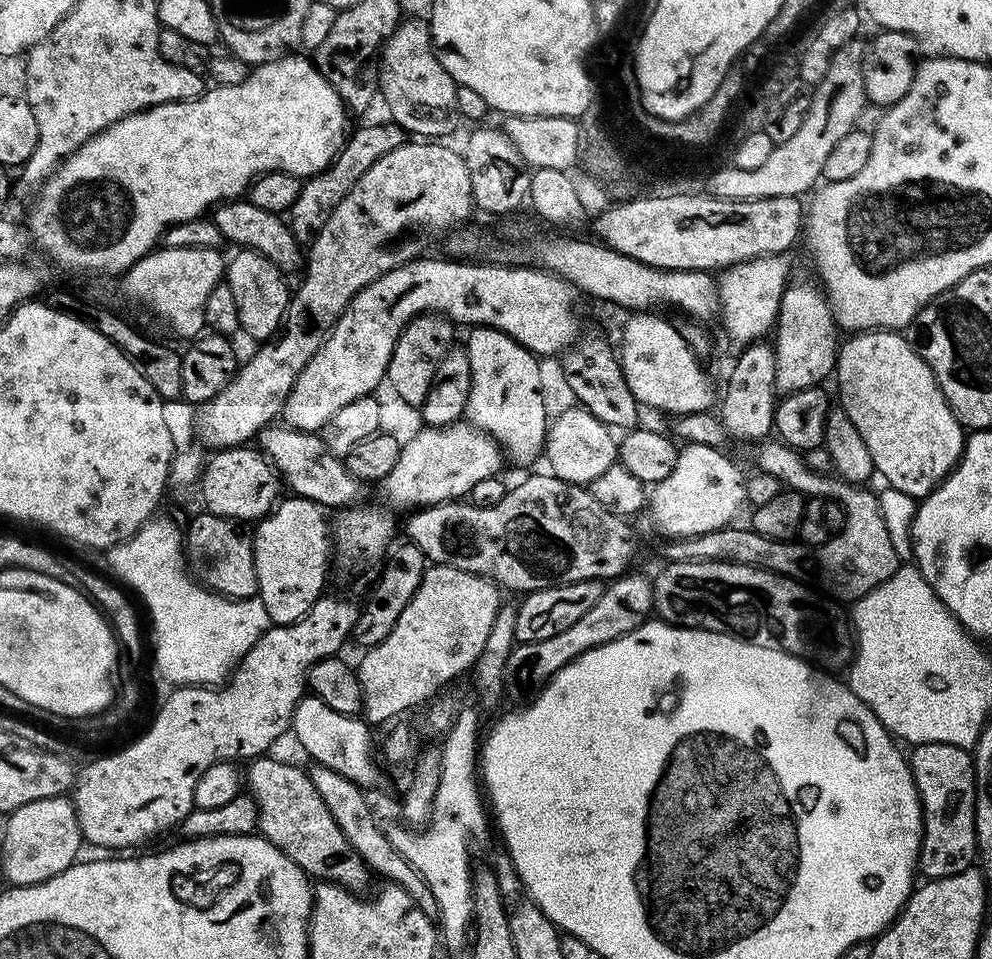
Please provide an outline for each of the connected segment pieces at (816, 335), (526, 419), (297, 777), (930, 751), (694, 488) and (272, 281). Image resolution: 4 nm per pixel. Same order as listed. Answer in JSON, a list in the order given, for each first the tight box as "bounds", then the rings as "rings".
[{"bounds":[774,283,838,394],"rings":[[[789,283],[780,298],[780,311],[776,314],[774,325],[774,374],[776,387],[784,394],[819,385],[819,380],[827,376],[829,379],[833,375],[836,366],[838,328],[827,299],[821,289],[813,284]]]},{"bounds":[466,326,550,464],"rings":[[[476,326],[466,341],[472,381],[466,419],[476,428],[481,428],[487,436],[500,445],[503,455],[516,464],[528,464],[532,456],[539,457],[544,451],[544,434],[548,431],[550,412],[544,409],[544,396],[540,393],[540,364],[533,353],[524,348],[517,340],[496,328]]]},{"bounds":[246,757,370,893],"rings":[[[255,757],[246,772],[247,791],[258,810],[259,833],[272,845],[278,846],[309,877],[320,882],[341,884],[350,892],[363,893],[370,869],[348,843],[309,773],[304,768],[270,757]]]},{"bounds":[910,742,976,880],"rings":[[[946,742],[917,744],[910,752],[910,767],[916,790],[920,795],[920,809],[924,811],[924,833],[920,839],[918,859],[919,875],[928,880],[937,880],[958,874],[967,867],[964,864],[964,852],[976,851],[976,784],[970,784],[970,800],[964,794],[964,756],[969,749],[950,746]]]},{"bounds":[646,444,746,538],"rings":[[[684,444],[683,447],[679,449],[676,453],[676,461],[674,466],[670,470],[670,474],[666,478],[662,478],[662,482],[651,485],[650,495],[646,500],[646,508],[650,513],[650,517],[655,524],[655,531],[657,533],[665,532],[665,537],[668,538],[683,538],[686,536],[701,536],[707,532],[719,532],[721,530],[727,529],[728,524],[736,515],[740,512],[740,507],[745,507],[746,501],[744,498],[744,482],[746,479],[745,473],[740,473],[736,469],[735,464],[726,456],[723,456],[723,451],[720,448],[711,448],[710,446],[702,446],[701,444]]]},{"bounds":[226,250,290,342],"rings":[[[251,250],[237,251],[233,260],[229,259],[226,264],[226,282],[230,286],[230,294],[234,294],[234,302],[238,306],[239,331],[245,332],[255,342],[267,342],[281,331],[284,322],[284,312],[288,309],[290,299],[290,284],[286,281],[285,273],[280,271],[278,265],[270,262],[261,252]]]}]

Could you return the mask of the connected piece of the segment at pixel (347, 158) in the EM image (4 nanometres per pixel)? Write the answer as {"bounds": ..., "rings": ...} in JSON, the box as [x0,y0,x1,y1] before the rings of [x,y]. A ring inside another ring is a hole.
{"bounds":[290,122,406,241],"rings":[[[391,122],[368,124],[355,132],[356,129],[345,139],[340,153],[326,170],[322,170],[316,176],[307,177],[301,183],[298,202],[294,202],[294,206],[290,209],[290,227],[297,240],[311,241],[328,221],[328,213],[336,209],[338,202],[342,202],[346,194],[350,194],[354,182],[358,182],[358,178],[362,178],[362,174],[366,174],[366,170],[370,170],[370,166],[374,166],[378,158],[390,154],[390,150],[398,150],[398,146],[406,143],[404,129]]]}

